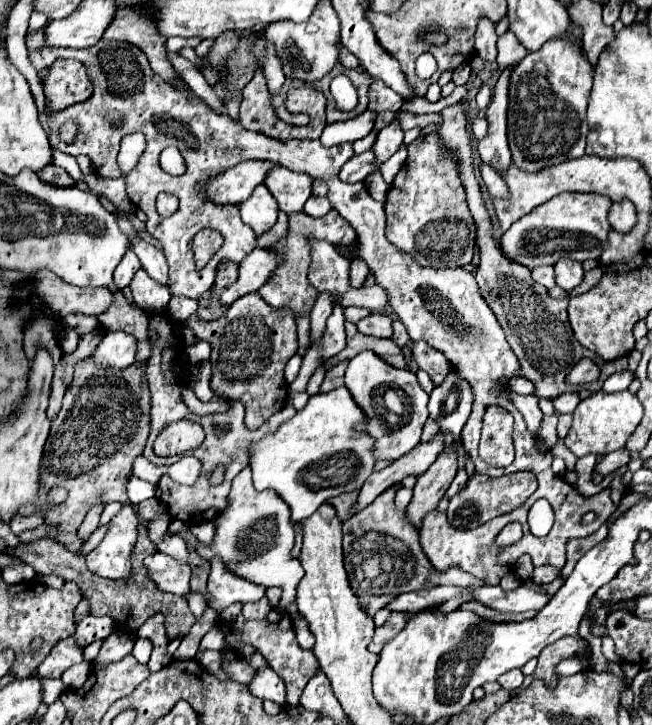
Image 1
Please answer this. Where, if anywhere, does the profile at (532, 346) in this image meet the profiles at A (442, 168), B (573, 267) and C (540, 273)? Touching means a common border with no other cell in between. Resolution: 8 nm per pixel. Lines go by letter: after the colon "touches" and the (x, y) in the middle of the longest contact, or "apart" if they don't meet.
A: touches (466, 198)
B: touches (582, 277)
C: touches (537, 282)

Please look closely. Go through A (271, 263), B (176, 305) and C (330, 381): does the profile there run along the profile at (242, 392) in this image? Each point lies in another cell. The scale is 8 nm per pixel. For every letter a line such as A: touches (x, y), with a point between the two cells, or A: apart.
A: touches (241, 297)
B: touches (188, 317)
C: apart

